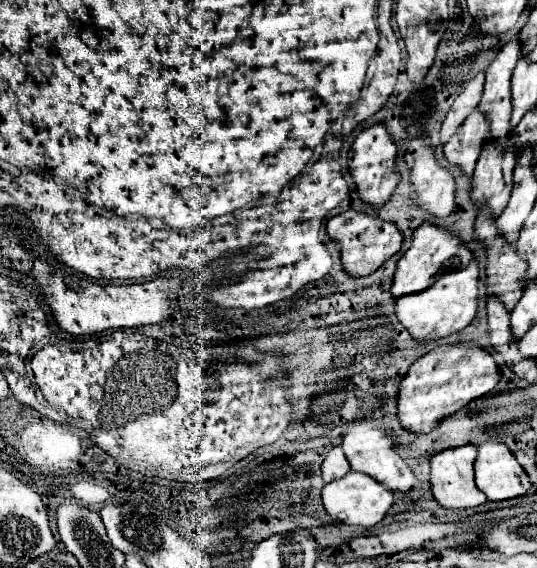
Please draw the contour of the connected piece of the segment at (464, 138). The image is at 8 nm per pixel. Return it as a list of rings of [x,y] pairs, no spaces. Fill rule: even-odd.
[[[476,108],[464,122],[458,126],[454,136],[444,144],[444,156],[450,164],[460,166],[468,176],[472,176],[476,158],[480,156],[480,146],[490,134],[488,118]]]

